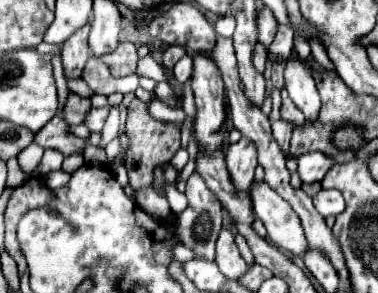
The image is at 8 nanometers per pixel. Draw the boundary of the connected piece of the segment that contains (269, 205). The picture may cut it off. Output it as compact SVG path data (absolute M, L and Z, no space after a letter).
M266 182L252 184L250 192L254 200L254 212L264 222L270 242L280 250L302 256L308 250L308 240L304 238L304 230L296 212L292 212L286 200L282 200Z

